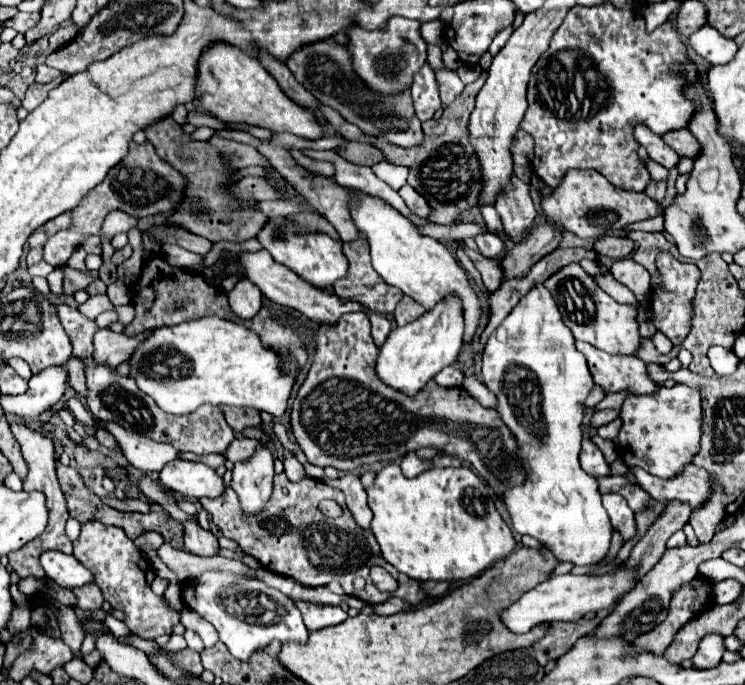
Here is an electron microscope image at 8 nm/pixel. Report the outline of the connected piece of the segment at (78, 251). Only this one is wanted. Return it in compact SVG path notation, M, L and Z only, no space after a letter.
M76 246L74 252L72 252L72 256L70 256L70 260L68 260L68 264L72 264L72 268L86 270L86 266L84 266L84 258L86 258L84 248L82 248L82 246Z

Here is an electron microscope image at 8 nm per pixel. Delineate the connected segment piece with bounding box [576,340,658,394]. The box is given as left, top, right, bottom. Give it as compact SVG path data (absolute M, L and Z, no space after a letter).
M576 340L576 348L586 356L594 382L606 392L628 388L634 394L652 394L658 386L648 378L646 364L636 356L608 354L580 340Z

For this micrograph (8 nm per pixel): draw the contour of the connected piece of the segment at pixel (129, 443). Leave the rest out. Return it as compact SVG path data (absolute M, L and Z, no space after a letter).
M102 422L102 426L106 430L112 432L112 436L116 438L116 442L120 444L126 460L146 472L146 474L152 474L152 472L160 472L160 468L164 468L168 462L176 460L180 456L180 450L176 450L174 446L170 444L160 444L160 442L154 442L146 436L140 436L132 430L126 430L126 428L120 428L118 424L108 424L108 422Z

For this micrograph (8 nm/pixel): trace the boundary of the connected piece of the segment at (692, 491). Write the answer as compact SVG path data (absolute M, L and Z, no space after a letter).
M686 464L682 472L678 472L674 478L658 478L654 474L648 474L642 468L630 466L628 472L636 478L636 482L654 498L654 500L682 500L688 502L692 508L702 506L710 496L712 478L702 468L696 468L692 464Z

